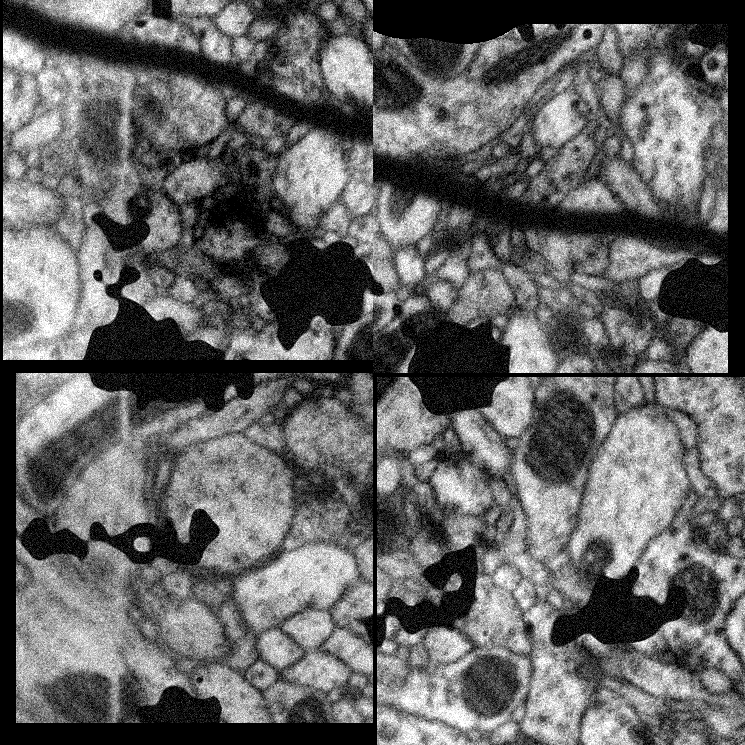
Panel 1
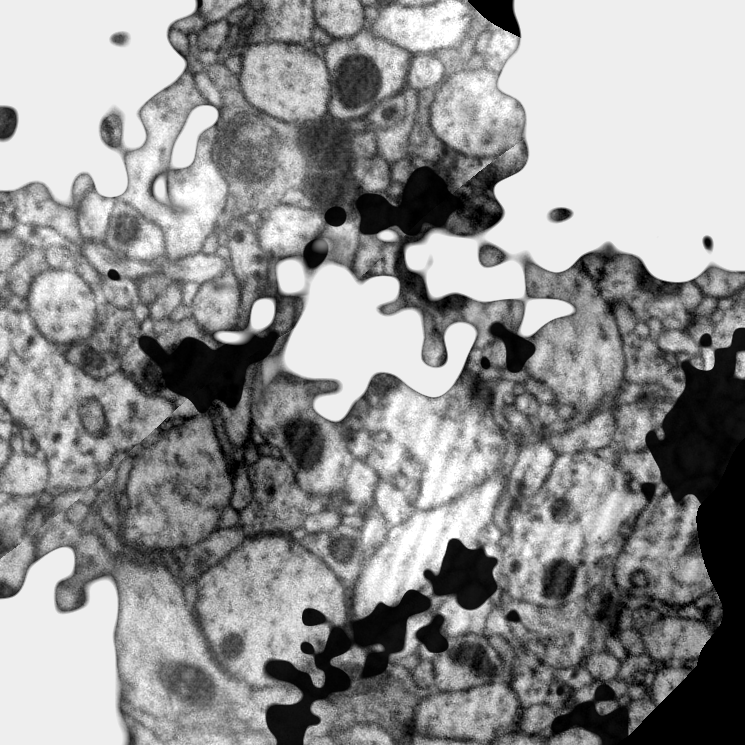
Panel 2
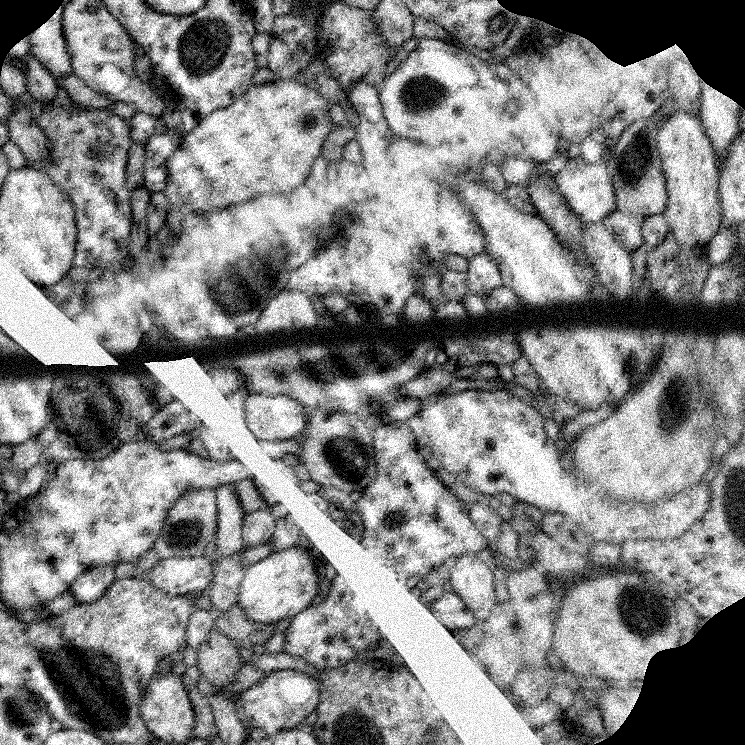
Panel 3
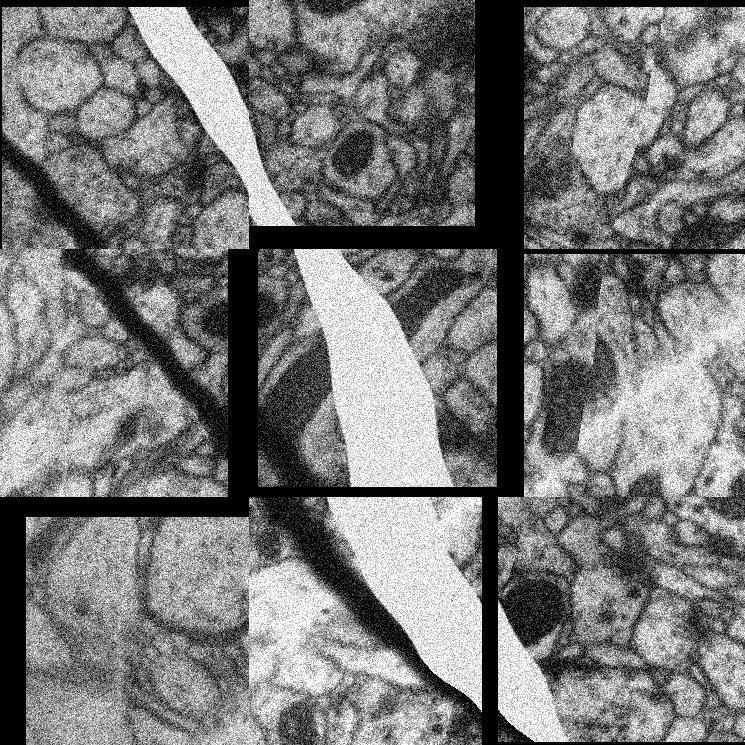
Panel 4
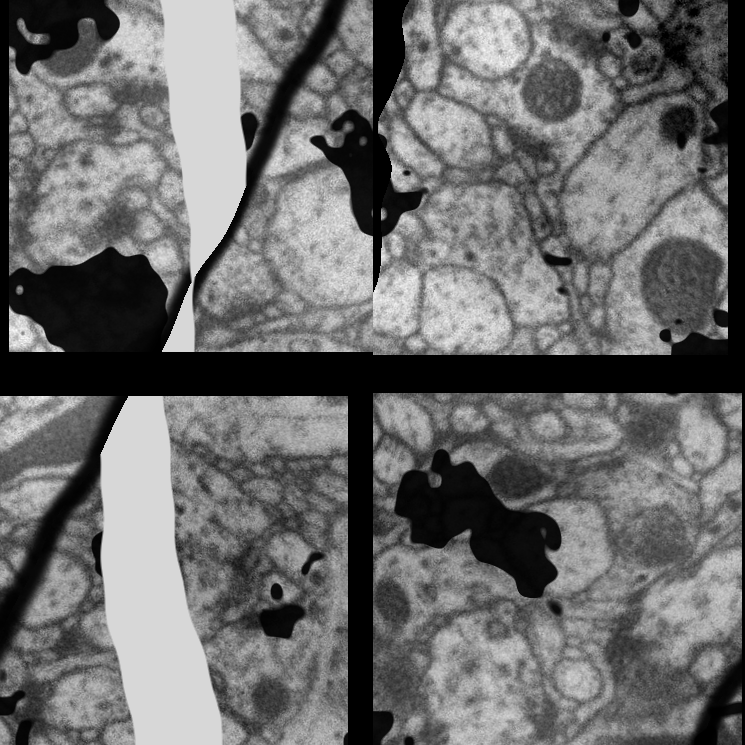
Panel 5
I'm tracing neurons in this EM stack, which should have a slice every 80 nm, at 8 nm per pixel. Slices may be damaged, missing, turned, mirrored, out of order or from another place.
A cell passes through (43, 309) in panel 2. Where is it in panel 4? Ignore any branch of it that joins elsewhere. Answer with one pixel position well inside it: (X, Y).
(231, 232)

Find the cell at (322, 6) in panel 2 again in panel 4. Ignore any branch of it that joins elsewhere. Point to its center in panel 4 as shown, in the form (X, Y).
(709, 112)

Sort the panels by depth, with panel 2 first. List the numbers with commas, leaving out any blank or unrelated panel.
2, 3, 5, 4, 1

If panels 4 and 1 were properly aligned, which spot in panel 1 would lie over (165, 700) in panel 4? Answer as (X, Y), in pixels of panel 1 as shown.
(159, 633)

